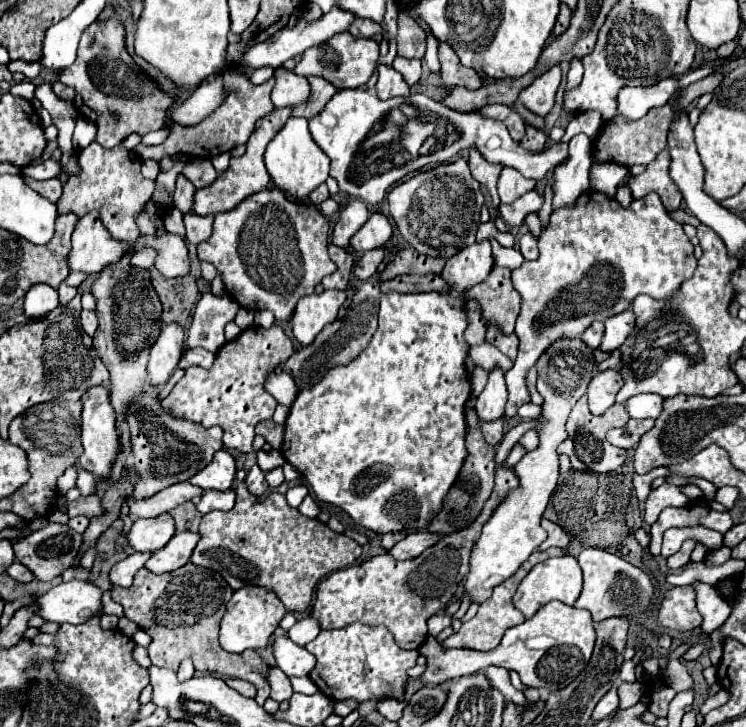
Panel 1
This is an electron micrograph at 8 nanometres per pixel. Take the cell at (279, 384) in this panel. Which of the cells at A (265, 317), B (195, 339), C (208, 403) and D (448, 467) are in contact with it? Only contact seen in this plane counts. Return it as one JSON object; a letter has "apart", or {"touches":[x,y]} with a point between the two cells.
{"A":"apart","B":"apart","C":{"touches":[267,390]},"D":{"touches":[295,398]}}

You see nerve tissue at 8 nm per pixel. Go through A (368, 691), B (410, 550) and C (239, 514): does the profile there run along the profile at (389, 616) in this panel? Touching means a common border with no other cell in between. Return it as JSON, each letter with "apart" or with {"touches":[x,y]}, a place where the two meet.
{"A":{"touches":[374,626]},"B":{"touches":[415,556]},"C":{"touches":[322,579]}}

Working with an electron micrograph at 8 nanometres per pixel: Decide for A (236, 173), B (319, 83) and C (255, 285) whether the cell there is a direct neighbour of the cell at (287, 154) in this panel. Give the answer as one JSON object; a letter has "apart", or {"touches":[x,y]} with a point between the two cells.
{"A":{"touches":[266,149]},"B":{"touches":[299,117]},"C":{"touches":[287,196]}}

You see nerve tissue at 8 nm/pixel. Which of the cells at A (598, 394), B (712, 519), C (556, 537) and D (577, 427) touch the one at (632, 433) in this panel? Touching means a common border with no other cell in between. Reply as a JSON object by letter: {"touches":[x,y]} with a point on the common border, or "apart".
{"A":"apart","B":"apart","C":"apart","D":{"touches":[611,442]}}

